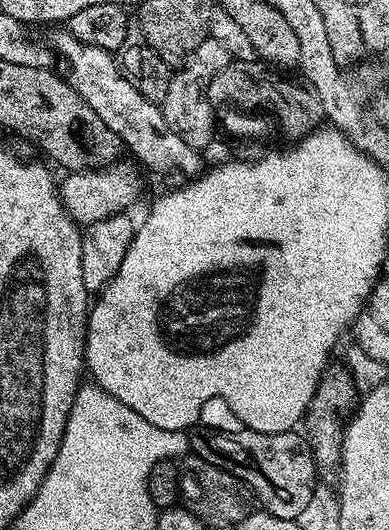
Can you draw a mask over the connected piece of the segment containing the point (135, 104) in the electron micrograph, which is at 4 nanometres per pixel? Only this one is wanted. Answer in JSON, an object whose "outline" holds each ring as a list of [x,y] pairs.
{"outline":[[[58,29],[54,35],[53,50],[70,66],[68,82],[70,88],[90,106],[92,113],[120,137],[123,148],[131,151],[143,168],[151,167],[154,171],[179,171],[182,177],[194,177],[203,170],[204,164],[199,148],[188,145],[188,141],[180,141],[172,129],[168,129],[168,121],[164,121],[161,106],[148,97],[144,97],[128,80],[124,78],[115,56],[104,49],[96,49],[96,45],[84,45],[72,37],[69,30]]]}

